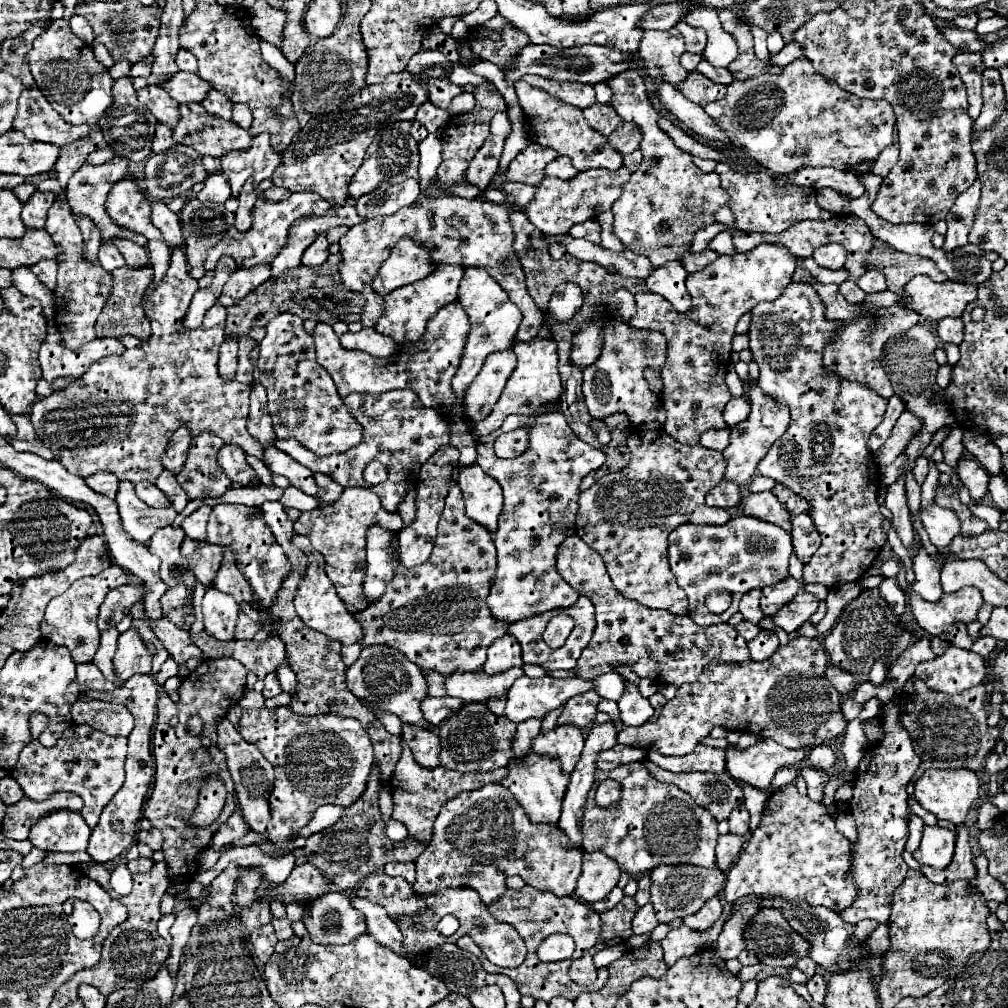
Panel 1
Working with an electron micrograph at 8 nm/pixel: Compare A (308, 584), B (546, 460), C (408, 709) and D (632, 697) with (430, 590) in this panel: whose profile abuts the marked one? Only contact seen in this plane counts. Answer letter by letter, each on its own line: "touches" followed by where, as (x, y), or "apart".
A: touches (361, 628)
B: touches (491, 586)
C: touches (395, 649)
D: apart

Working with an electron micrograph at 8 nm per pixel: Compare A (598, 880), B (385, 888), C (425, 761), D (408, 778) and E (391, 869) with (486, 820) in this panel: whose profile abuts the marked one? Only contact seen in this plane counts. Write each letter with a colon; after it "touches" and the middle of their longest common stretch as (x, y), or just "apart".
A: touches (579, 874)
B: touches (414, 890)
C: apart
D: touches (454, 797)
E: touches (415, 873)

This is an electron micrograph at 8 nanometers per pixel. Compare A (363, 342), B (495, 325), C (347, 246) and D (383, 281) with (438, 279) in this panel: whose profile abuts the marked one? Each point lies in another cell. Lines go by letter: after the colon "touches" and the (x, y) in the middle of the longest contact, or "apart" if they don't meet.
A: touches (388, 336)
B: touches (459, 283)
C: touches (452, 264)
D: touches (411, 283)

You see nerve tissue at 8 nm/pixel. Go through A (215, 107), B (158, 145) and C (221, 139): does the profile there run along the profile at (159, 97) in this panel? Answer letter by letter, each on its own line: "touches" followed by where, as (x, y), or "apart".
A: apart
B: touches (165, 125)
C: touches (179, 118)

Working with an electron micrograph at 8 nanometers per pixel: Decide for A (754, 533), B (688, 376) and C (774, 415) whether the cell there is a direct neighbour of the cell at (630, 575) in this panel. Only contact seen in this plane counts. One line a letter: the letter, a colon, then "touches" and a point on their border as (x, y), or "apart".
A: touches (671, 568)
B: touches (677, 440)
C: touches (724, 465)

